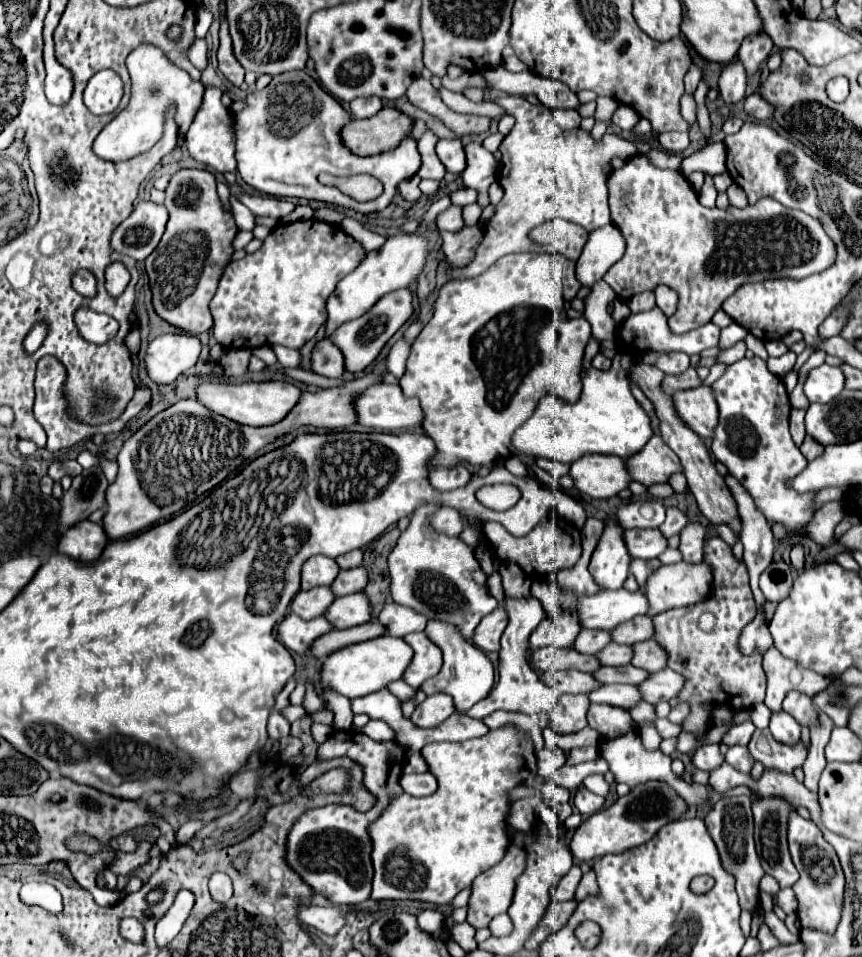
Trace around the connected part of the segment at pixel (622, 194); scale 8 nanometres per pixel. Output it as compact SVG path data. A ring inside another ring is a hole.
M636 154L626 160L620 170L612 170L608 176L608 190L612 206L610 218L626 240L626 254L610 268L606 282L622 300L630 300L634 294L654 290L660 284L674 288L680 296L678 310L670 318L670 328L674 328L674 332L688 332L710 322L722 302L746 282L764 282L774 278L801 280L826 270L836 258L834 244L824 232L822 224L808 214L784 208L772 198L762 198L758 204L742 210L732 206L728 210L704 208L698 202L696 190L680 170L658 168L646 154Z

